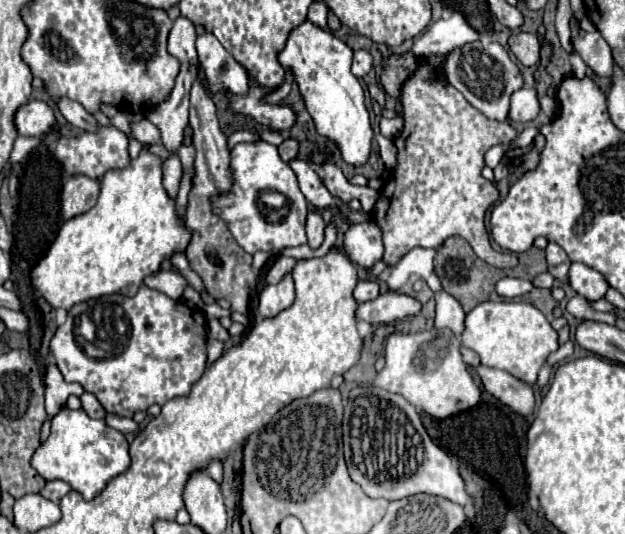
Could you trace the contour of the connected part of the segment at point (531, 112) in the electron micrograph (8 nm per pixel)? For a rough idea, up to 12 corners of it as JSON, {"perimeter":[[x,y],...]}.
{"perimeter":[[534,88],[512,94],[508,118],[532,122],[540,112]]}

